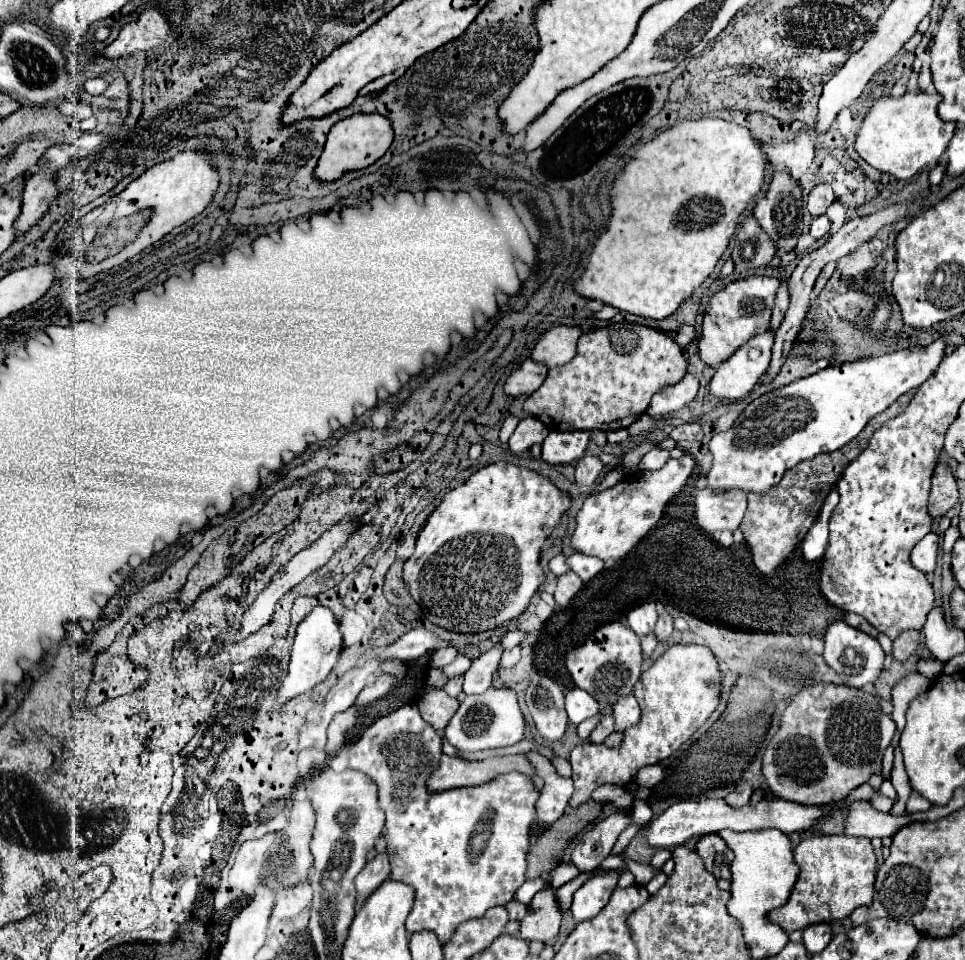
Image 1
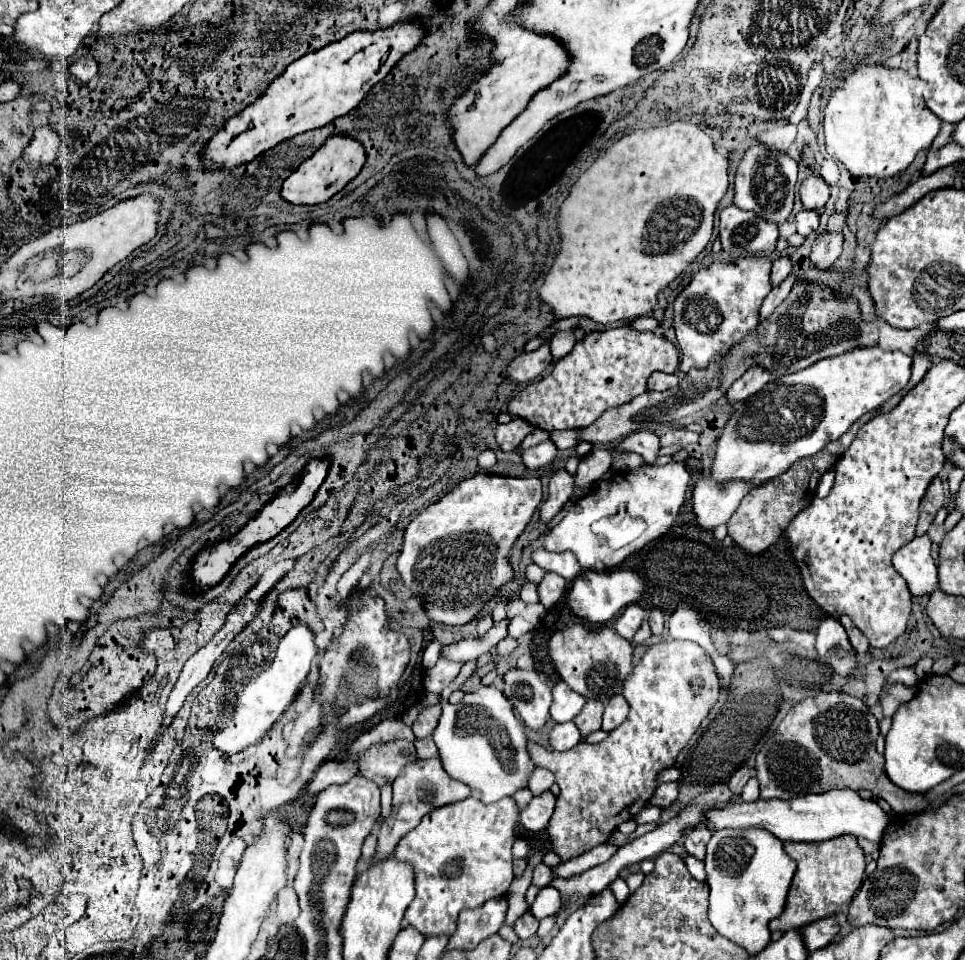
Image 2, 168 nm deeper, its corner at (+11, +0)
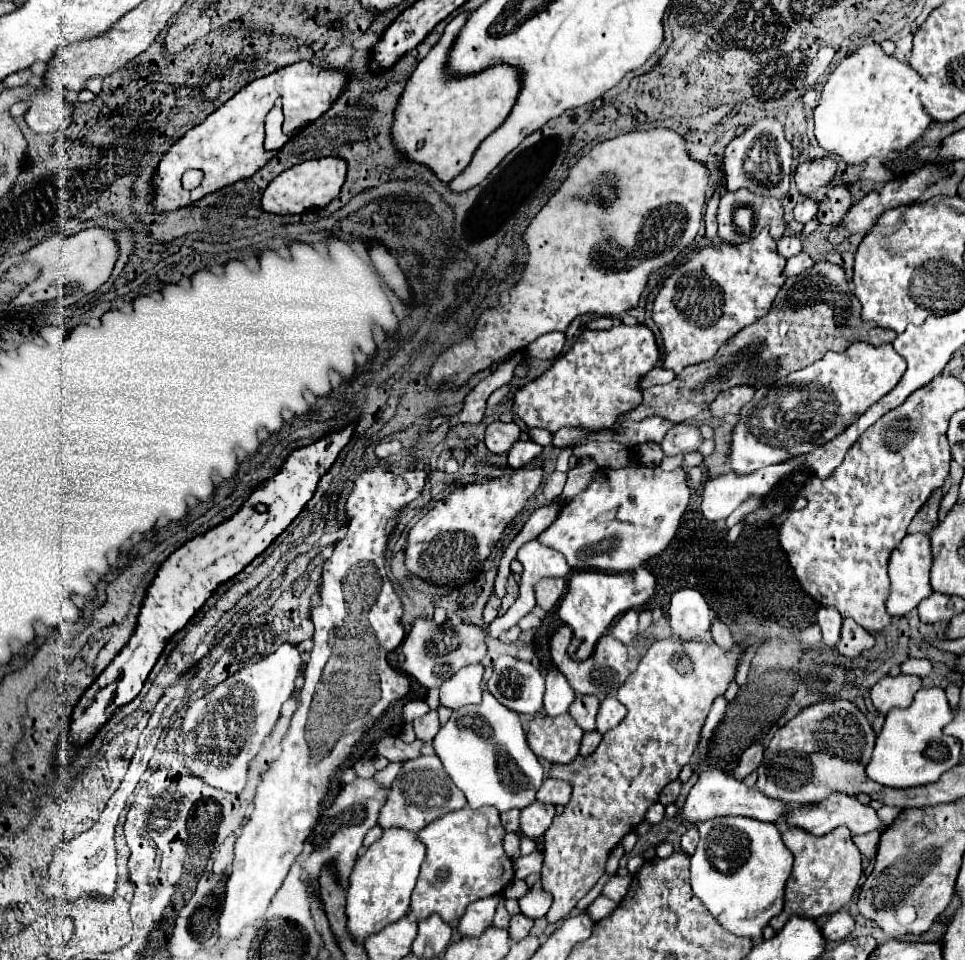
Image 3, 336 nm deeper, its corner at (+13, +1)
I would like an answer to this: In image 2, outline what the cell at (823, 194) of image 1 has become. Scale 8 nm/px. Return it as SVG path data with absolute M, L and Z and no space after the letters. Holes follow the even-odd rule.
M809 175L803 183L801 183L801 201L803 201L803 207L805 209L815 209L819 211L827 199L829 199L829 193L831 193L831 187L825 183L823 177L819 175Z

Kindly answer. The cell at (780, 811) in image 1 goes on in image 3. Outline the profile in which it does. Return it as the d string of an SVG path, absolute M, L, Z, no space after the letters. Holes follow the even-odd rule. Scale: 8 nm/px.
M831 794L829 800L823 800L819 804L805 804L805 806L789 806L787 814L781 818L781 826L785 828L801 828L813 836L823 836L837 826L845 826L851 830L851 834L867 834L871 830L879 828L879 818L875 814L875 808L861 804L857 796L849 794Z

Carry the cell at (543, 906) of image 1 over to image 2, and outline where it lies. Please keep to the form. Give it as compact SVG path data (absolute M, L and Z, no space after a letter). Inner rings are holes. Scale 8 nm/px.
M525 913L523 917L519 917L515 921L515 933L519 935L519 939L529 939L537 933L537 927L539 927L539 921L531 915L531 913Z

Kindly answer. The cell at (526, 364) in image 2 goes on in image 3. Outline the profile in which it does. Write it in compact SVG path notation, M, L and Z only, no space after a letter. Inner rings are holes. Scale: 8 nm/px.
M563 332L543 334L525 348L525 358L527 360L553 360L561 352L563 344L565 344Z

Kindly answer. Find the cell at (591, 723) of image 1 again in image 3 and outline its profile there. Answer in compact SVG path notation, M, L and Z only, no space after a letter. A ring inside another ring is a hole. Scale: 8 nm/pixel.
M565 712L555 718L535 716L529 722L527 742L537 756L547 758L549 762L567 764L577 756L581 736L583 736L583 730Z

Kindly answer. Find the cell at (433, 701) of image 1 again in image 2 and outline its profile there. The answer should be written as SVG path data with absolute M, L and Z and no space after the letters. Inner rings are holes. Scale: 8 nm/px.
M433 705L433 707L425 707L421 711L421 715L417 717L417 721L413 723L413 733L417 739L423 739L423 737L429 737L433 735L437 723L439 723L439 717L441 717L441 705Z

